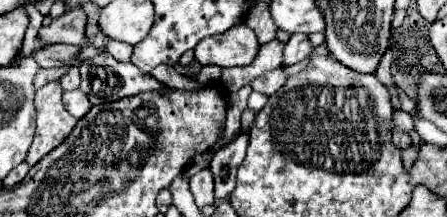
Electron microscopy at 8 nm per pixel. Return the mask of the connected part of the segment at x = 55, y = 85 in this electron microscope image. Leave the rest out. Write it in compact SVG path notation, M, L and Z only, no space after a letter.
M51 82L39 88L35 94L37 132L25 158L29 166L35 166L45 154L57 148L77 124L77 118L73 118L61 104L61 94L63 90L59 82Z

